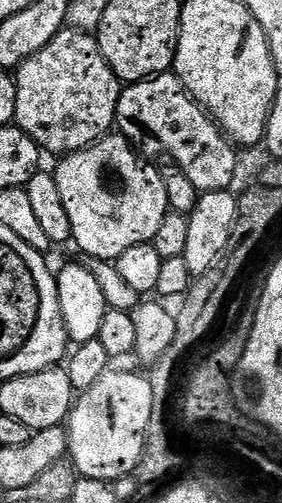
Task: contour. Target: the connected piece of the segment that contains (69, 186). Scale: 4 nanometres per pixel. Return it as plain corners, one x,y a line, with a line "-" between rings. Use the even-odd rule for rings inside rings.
109,133
99,139
93,147
75,151
73,155
61,158
54,168
58,181
58,193
66,205
70,217
73,244
77,243
88,259
114,261
134,245
151,243
163,227
164,219
170,214
166,185
161,168
139,159
137,148
119,133

